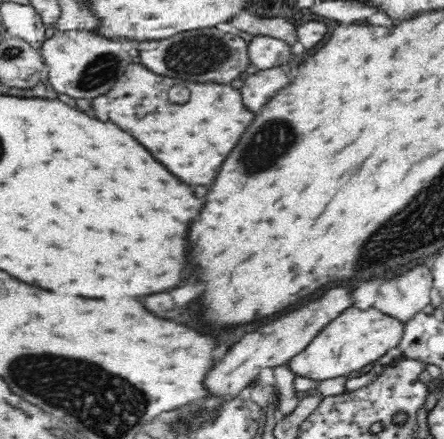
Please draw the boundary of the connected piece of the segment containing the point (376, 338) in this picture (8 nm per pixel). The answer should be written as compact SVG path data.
M375 307L367 310L357 310L356 308L346 308L337 318L334 318L320 333L318 333L304 350L297 356L294 356L287 366L292 370L294 376L302 376L312 380L328 380L328 378L336 378L336 376L347 376L354 370L359 371L372 364L374 361L384 357L389 350L398 347L398 342L402 339L402 333L405 326L396 318L382 313Z

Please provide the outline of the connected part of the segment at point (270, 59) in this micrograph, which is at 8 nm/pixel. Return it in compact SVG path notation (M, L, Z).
M270 36L253 37L248 44L248 50L251 64L260 71L276 66L287 66L292 56L290 45L287 42Z

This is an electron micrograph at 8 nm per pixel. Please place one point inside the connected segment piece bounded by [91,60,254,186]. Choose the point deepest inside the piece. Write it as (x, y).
(188, 138)

